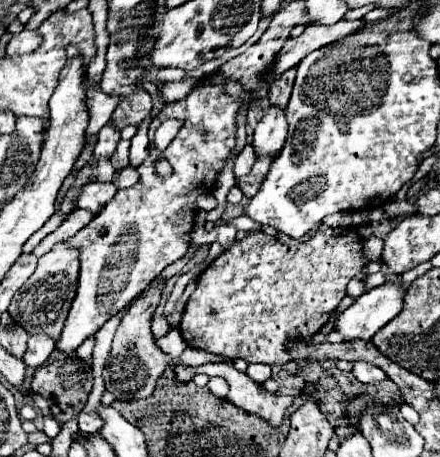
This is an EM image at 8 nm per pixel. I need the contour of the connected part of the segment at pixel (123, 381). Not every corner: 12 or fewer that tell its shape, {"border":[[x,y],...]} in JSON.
{"border":[[162,284],[124,314],[104,366],[106,390],[146,398],[172,364],[222,362],[186,348],[174,360],[150,332]]}

